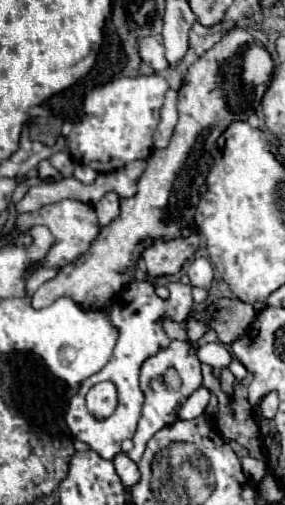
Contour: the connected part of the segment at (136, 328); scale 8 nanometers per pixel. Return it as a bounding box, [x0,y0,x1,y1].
[66,282,192,460]

